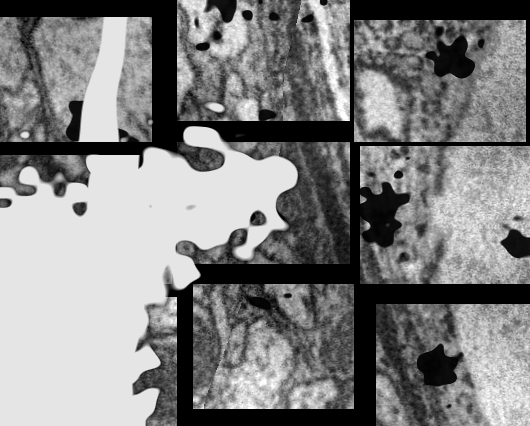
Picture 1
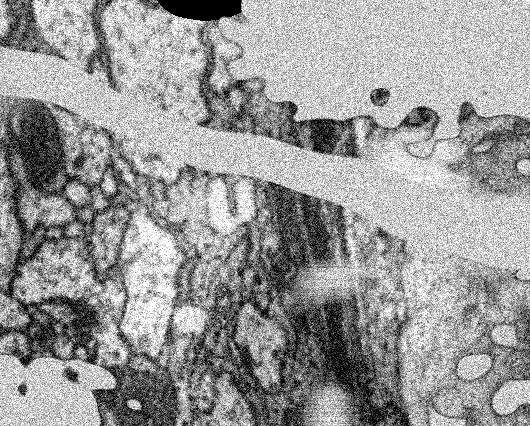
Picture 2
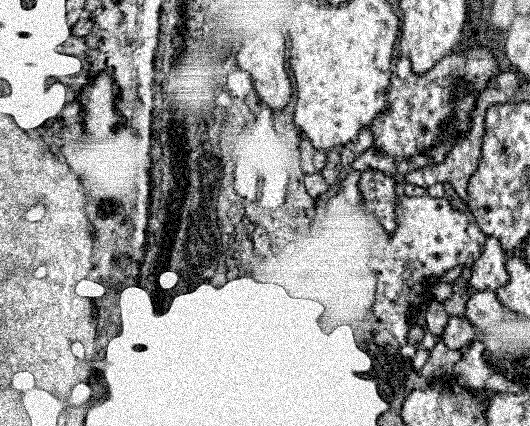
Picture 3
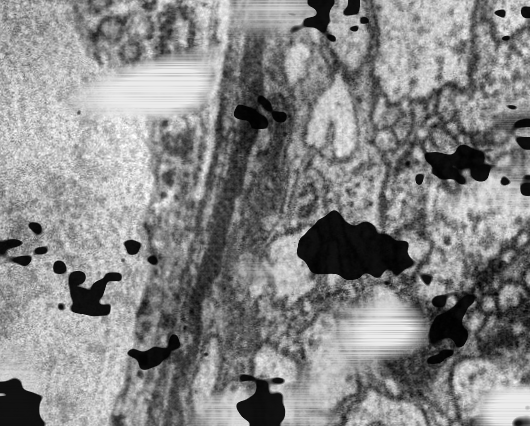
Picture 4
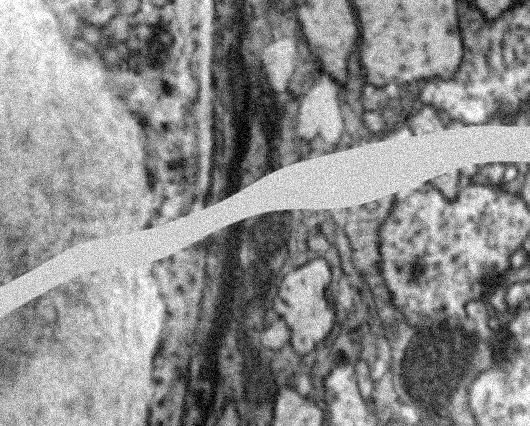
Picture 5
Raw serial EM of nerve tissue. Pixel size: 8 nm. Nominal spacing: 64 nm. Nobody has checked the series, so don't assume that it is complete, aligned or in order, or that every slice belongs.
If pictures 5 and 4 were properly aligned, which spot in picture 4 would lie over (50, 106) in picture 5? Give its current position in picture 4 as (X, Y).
(65, 98)

